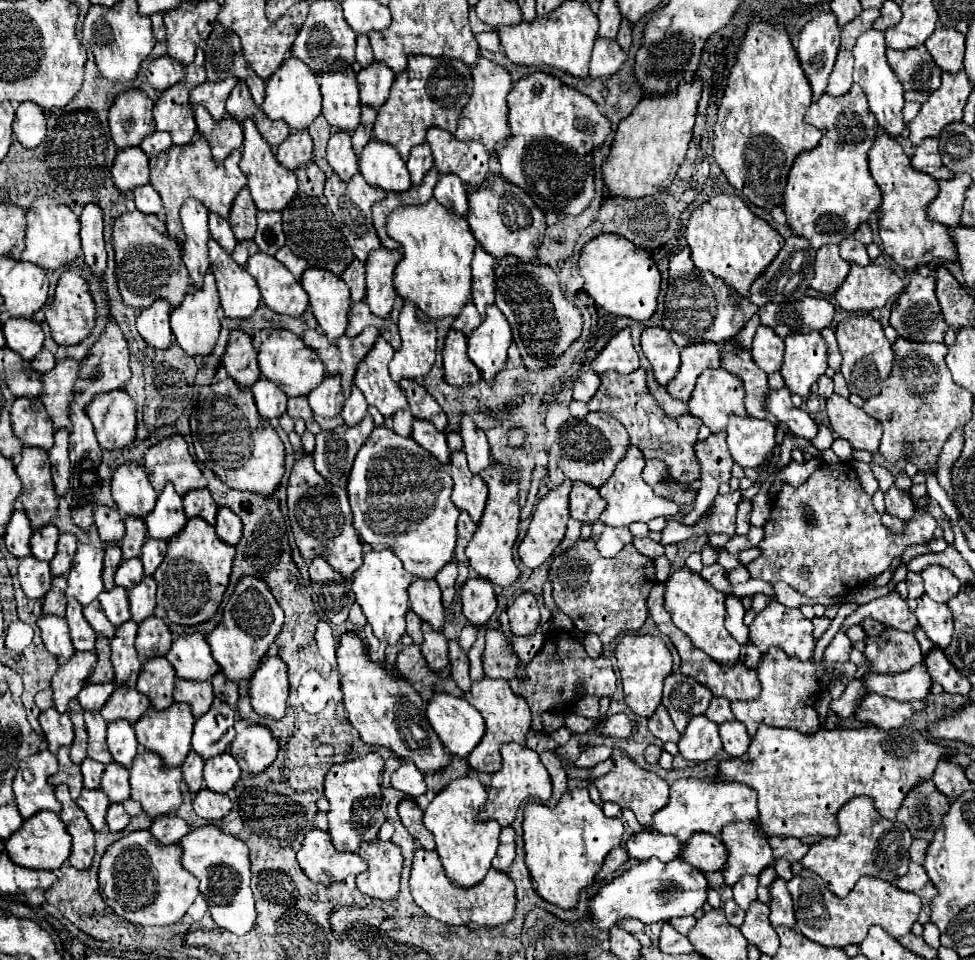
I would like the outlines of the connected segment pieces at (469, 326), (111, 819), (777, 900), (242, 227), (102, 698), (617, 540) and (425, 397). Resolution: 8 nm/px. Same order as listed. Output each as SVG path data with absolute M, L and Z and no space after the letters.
M469 302L469 304L461 310L461 314L455 318L453 328L459 330L459 332L463 332L465 336L471 336L473 330L475 330L479 324L481 324L481 316L479 316L477 308L473 308L473 304Z
M111 804L107 810L107 828L109 832L121 832L129 824L131 816L125 812L123 804Z
M777 878L771 886L771 916L769 922L773 928L777 926L787 926L787 928L795 928L795 912L793 912L793 902L791 902L791 894L787 890L785 880Z
M243 188L231 208L231 216L229 216L229 224L233 228L235 238L241 240L251 240L255 236L257 230L257 208L253 204L253 198L249 196L249 188Z
M87 684L81 692L79 692L79 696L77 696L77 700L79 700L79 704L85 708L85 710L101 710L103 706L105 706L105 702L109 700L109 696L113 694L113 690L115 690L115 684Z
M605 528L601 538L595 542L597 550L601 552L601 556L605 558L613 558L621 552L623 546L627 546L629 542L633 542L633 534L629 532L629 528Z
M403 380L399 386L403 388L403 392L407 396L413 418L429 420L441 432L447 428L445 412L441 412L441 406L429 396L429 392L425 392L425 388L421 388L421 384L411 382L411 380Z

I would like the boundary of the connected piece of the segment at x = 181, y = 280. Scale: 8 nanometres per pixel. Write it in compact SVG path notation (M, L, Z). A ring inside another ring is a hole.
M139 210L125 212L113 222L115 276L123 304L135 310L149 308L155 300L167 300L171 308L181 306L191 286L191 276L181 260L181 246L167 234L165 222Z

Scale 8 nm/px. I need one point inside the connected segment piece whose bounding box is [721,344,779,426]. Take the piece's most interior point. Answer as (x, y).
(739, 363)

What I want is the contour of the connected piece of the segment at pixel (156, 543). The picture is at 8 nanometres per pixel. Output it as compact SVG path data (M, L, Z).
M149 540L145 542L145 548L141 550L141 562L143 562L143 574L145 576L151 576L157 566L163 562L167 554L167 544L161 544L161 540Z

